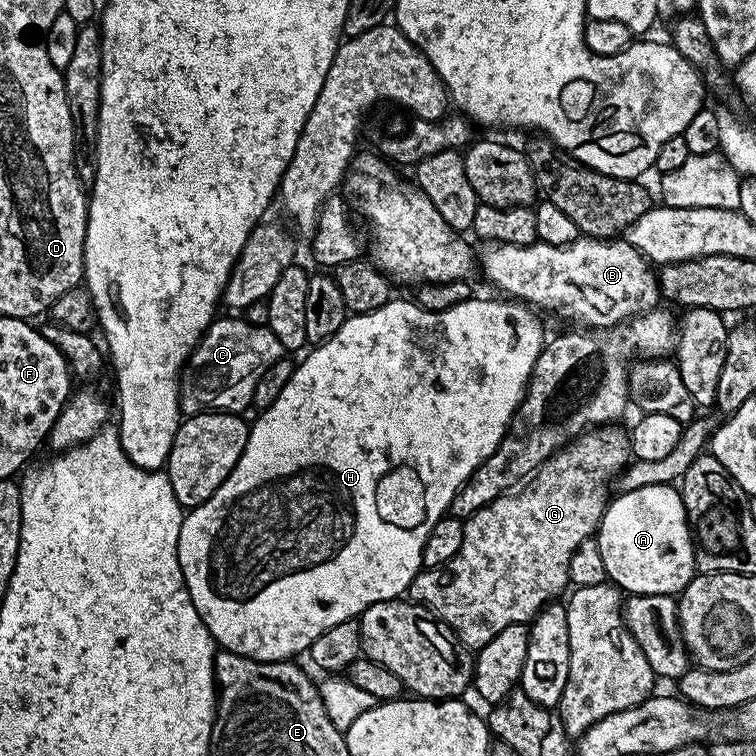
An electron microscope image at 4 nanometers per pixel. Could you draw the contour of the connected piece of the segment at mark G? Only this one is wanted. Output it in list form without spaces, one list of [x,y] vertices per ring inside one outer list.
[[[620,426],[593,428],[569,440],[532,473],[527,483],[494,498],[494,502],[468,517],[464,521],[462,550],[458,550],[448,564],[421,570],[414,582],[410,582],[407,599],[413,604],[424,605],[439,620],[446,622],[465,648],[479,650],[494,638],[494,634],[502,634],[506,626],[528,624],[544,607],[560,595],[563,597],[569,587],[568,571],[574,550],[595,537],[600,519],[608,509],[608,487],[613,487],[614,481],[633,459],[629,433],[616,427]]]

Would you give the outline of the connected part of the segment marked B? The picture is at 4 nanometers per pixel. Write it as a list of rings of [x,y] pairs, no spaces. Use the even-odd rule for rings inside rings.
[[[581,238],[566,246],[550,246],[539,242],[526,246],[484,242],[479,246],[479,271],[484,271],[485,278],[500,291],[497,293],[530,306],[541,304],[544,308],[561,308],[562,311],[577,316],[584,323],[581,325],[591,326],[596,330],[614,328],[631,320],[633,316],[651,312],[662,300],[660,282],[653,265],[623,238]]]

